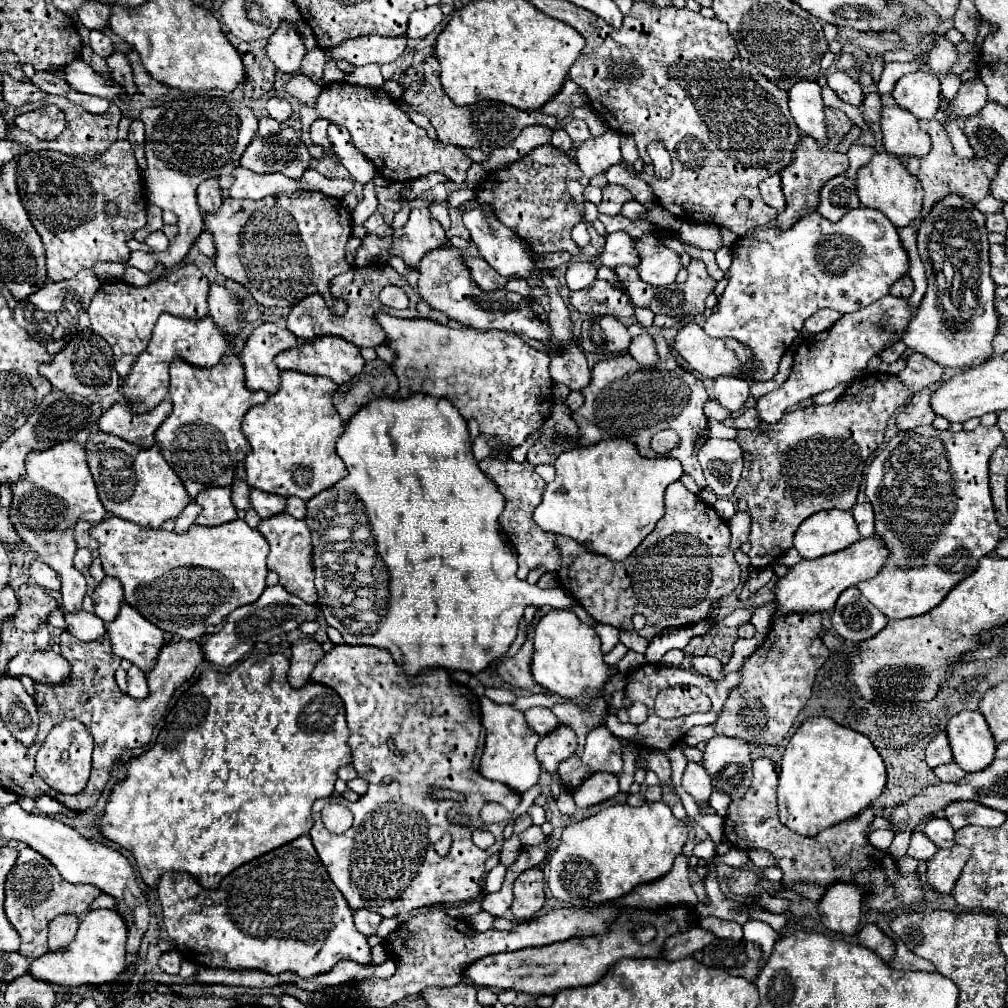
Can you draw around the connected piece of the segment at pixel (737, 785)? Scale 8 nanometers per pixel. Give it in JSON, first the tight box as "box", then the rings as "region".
{"box":[704,736,752,818],"region":[[[716,736],[706,742],[704,750],[704,768],[712,776],[712,796],[710,796],[710,806],[716,810],[718,816],[726,818],[728,806],[736,800],[740,800],[750,782],[752,782],[752,748],[750,742],[738,740],[738,738],[726,738],[726,736]]]}

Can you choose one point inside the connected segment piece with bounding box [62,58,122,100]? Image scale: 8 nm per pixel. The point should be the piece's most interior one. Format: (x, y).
(79, 75)

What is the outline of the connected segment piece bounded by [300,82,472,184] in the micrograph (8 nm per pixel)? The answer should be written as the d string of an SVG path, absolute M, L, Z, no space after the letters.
M336 82L328 84L316 104L310 108L302 104L300 110L300 120L302 120L301 140L306 144L310 154L314 158L324 156L324 148L314 144L309 137L311 124L316 118L330 118L332 124L344 126L352 134L354 146L376 166L378 174L388 180L388 182L410 182L426 174L444 174L448 180L456 184L466 182L466 170L472 164L470 156L466 154L464 148L444 144L440 140L428 138L426 130L416 126L400 108L398 104L383 89L374 90L374 88L360 88L352 86L348 82Z

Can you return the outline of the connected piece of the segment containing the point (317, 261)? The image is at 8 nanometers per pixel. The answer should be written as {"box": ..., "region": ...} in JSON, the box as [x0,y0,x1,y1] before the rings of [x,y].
{"box":[204,192,352,308],"region":[[[292,192],[292,194],[272,194],[270,198],[262,200],[236,200],[226,198],[216,214],[208,214],[204,218],[206,230],[214,234],[216,240],[216,256],[214,264],[216,270],[242,284],[254,300],[262,306],[278,306],[278,308],[290,308],[298,304],[298,300],[304,300],[304,296],[310,294],[328,294],[328,284],[334,276],[348,272],[352,266],[346,262],[346,242],[350,238],[352,230],[352,216],[348,206],[338,200],[330,198],[322,192]]]}

